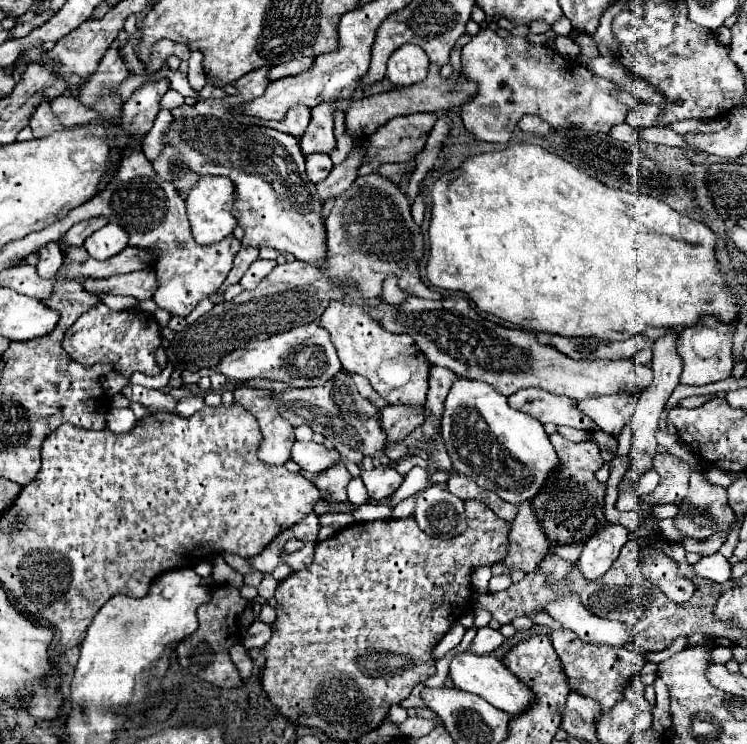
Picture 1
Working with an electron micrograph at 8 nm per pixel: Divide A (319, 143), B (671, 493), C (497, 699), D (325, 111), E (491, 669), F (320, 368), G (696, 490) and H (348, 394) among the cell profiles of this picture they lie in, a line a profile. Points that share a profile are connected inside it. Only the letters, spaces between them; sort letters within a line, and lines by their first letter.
A D
B
C E
F
G
H

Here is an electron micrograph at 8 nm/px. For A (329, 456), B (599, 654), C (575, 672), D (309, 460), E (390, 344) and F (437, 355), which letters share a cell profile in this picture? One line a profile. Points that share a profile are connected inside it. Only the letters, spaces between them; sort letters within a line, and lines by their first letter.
A D
B C
E
F

